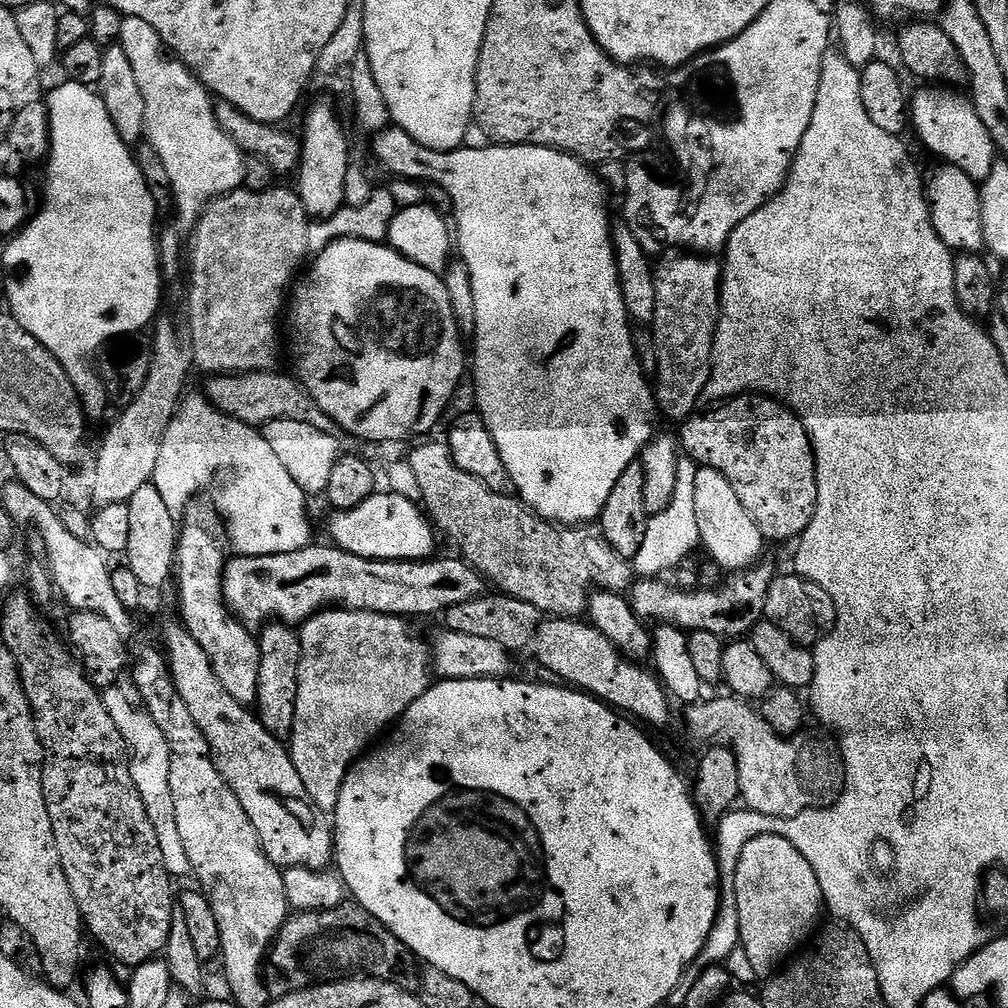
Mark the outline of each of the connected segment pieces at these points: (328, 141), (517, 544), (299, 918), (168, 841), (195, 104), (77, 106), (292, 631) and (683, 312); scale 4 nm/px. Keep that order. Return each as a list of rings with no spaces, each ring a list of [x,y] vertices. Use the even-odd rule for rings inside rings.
[[[328,104],[314,105],[304,120],[298,169],[300,200],[313,221],[326,221],[345,205],[346,170],[349,166],[348,136],[344,133],[335,110]]]
[[[447,443],[420,444],[412,453],[407,453],[406,459],[410,470],[414,470],[422,508],[429,521],[443,539],[445,536],[460,551],[457,552],[459,559],[479,572],[491,587],[493,584],[497,593],[513,596],[552,618],[580,618],[587,613],[588,597],[594,590],[624,594],[631,589],[634,573],[630,561],[613,550],[599,527],[591,523],[565,526],[542,519],[525,508],[515,495],[490,490],[478,482],[478,478],[466,474],[466,470],[458,470],[450,458]]]
[[[355,902],[339,904],[334,910],[289,915],[272,941],[262,972],[268,995],[272,998],[289,996],[318,984],[351,980],[357,974],[409,990],[418,984],[416,957],[385,924]]]
[[[113,686],[103,689],[104,705],[110,710],[110,718],[114,718],[114,726],[128,747],[128,769],[134,778],[134,786],[138,786],[138,794],[142,794],[142,802],[150,814],[150,822],[158,834],[158,842],[162,846],[162,858],[169,876],[189,875],[192,872],[190,862],[182,850],[182,837],[178,835],[178,822],[174,822],[174,798],[170,798],[170,746],[166,746],[166,734],[158,730],[158,722],[143,707],[132,705],[132,700],[120,689]]]
[[[123,17],[118,42],[130,57],[138,87],[142,90],[142,98],[146,98],[146,126],[144,127],[146,140],[154,146],[154,150],[158,150],[158,155],[166,165],[166,175],[170,177],[174,213],[176,212],[177,218],[180,219],[179,227],[191,230],[195,228],[196,221],[212,201],[217,200],[219,196],[227,196],[229,192],[244,188],[246,156],[235,144],[232,135],[216,121],[214,100],[208,89],[185,64],[181,64],[169,53],[164,47],[158,30],[154,30],[154,26],[142,22],[142,18]]]
[[[63,82],[46,98],[48,109],[48,124],[51,132],[51,151],[47,157],[48,181],[42,188],[42,194],[48,199],[44,212],[40,212],[40,220],[29,219],[28,223],[7,241],[4,248],[4,296],[8,299],[7,311],[19,324],[24,327],[68,372],[68,381],[80,396],[80,405],[84,407],[85,417],[100,416],[110,408],[108,387],[104,385],[104,377],[100,375],[94,357],[105,347],[104,343],[115,341],[117,338],[136,334],[139,328],[151,325],[157,319],[156,311],[160,308],[160,254],[158,251],[158,213],[156,203],[146,186],[146,178],[142,178],[142,170],[136,165],[133,149],[122,142],[118,130],[114,130],[114,122],[110,122],[110,114],[106,114],[106,106],[102,102],[99,91],[87,88],[85,84]]]
[[[269,622],[259,629],[258,686],[254,711],[262,726],[274,736],[287,737],[294,726],[294,710],[298,698],[298,664],[300,663],[300,633],[295,627]]]
[[[668,254],[663,257],[661,264],[655,265],[656,274],[656,293],[658,294],[658,306],[654,306],[654,322],[650,325],[650,331],[653,341],[656,344],[658,354],[658,368],[654,379],[654,395],[659,411],[664,412],[670,419],[675,422],[683,422],[697,411],[696,403],[701,403],[704,391],[706,390],[706,382],[712,373],[712,355],[714,354],[714,338],[716,337],[716,327],[722,315],[720,310],[720,277],[722,275],[722,264],[719,259],[713,258],[708,254]]]

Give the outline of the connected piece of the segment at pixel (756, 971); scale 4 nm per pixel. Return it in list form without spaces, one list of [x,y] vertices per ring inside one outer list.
[[[759,836],[754,842],[746,842],[746,850],[742,850],[742,858],[738,858],[736,876],[730,887],[736,892],[742,953],[754,975],[771,977],[817,931],[820,911],[823,913],[826,908],[822,886],[818,886],[818,874],[814,874],[810,862],[806,862],[795,844],[784,836]]]

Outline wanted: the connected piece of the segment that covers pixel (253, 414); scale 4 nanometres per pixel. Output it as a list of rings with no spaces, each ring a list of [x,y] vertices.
[[[276,371],[211,377],[207,381],[209,384],[206,389],[208,401],[222,414],[230,418],[238,418],[238,422],[243,424],[265,426],[275,420],[290,419],[291,422],[302,422],[312,426],[322,434],[336,436],[338,429],[330,414],[326,414],[326,410],[322,410],[322,406],[318,406],[318,402],[310,398],[308,389],[300,383],[299,379],[292,377],[291,380],[290,377]]]

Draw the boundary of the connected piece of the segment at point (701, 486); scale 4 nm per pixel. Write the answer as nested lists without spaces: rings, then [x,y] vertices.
[[[698,467],[698,487],[694,490],[694,507],[698,510],[698,530],[703,551],[708,551],[711,563],[717,564],[725,573],[741,572],[761,559],[760,551],[766,541],[754,518],[746,514],[734,486],[726,482],[726,476],[713,468]]]

